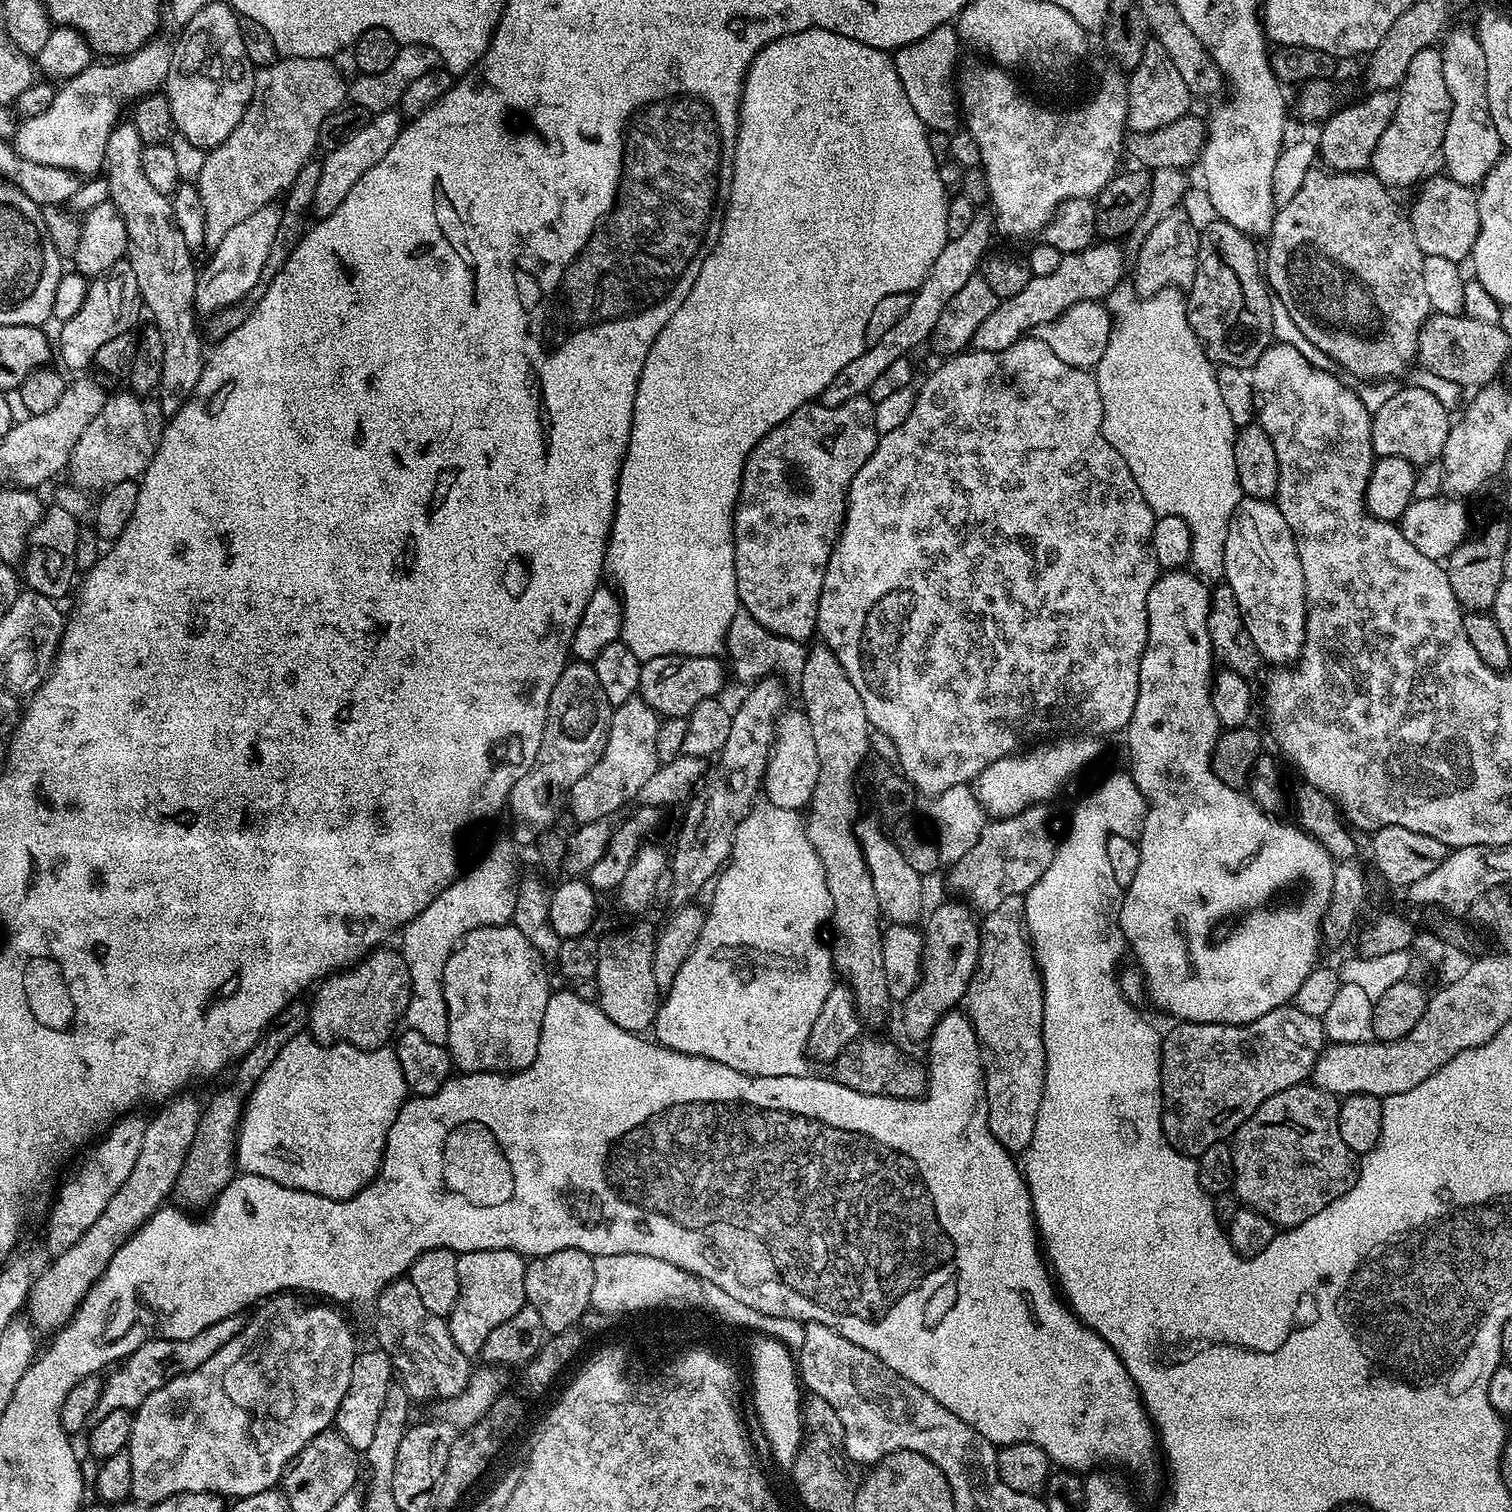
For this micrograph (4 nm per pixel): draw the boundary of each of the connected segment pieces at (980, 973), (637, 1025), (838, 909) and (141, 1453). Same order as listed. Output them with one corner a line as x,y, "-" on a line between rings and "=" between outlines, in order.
1023,896
1005,898
995,910
990,910
983,917
980,926
980,953
978,954
978,962
972,975
972,981
968,987
967,1004
966,1015
971,1020
976,1031
978,1046
980,1047
980,1060
984,1064
984,1085
986,1086
986,1106
988,1107
990,1134
994,1134
994,1138
998,1138
998,1142
1007,1152
1023,1154
1027,1152
1030,1142
1034,1138
1034,1122
1038,1122
1038,1110
1040,1109
1042,1094
1044,1093
1044,1071
1046,1070
1046,1050
1044,1049
1044,987
1040,981
1040,970
1036,967
1036,956
1032,952
1032,942
1029,940
1024,927
=
638,926
628,932
614,932
597,939
598,958
595,962
596,1003
616,1026
633,1034
642,1034
653,1027
658,1004
658,989
654,982
653,956
656,932
648,926
=
823,642
813,643
808,648
798,683
799,703
808,715
820,767
806,809
806,831
810,846
814,846
820,865
824,867
826,890
830,890
830,928
836,931
836,945
833,943
830,948
832,966
839,975
841,972
848,979
845,981
852,990
861,1021
880,1024
884,1020
884,1011
890,1005
888,980
884,977
882,913
864,851
854,831
858,819
856,811
860,808
856,801
856,771
864,764
870,733
866,706
862,706
862,698
858,690
854,690
854,682
846,678
842,662
838,662
836,655
=
277,1294
263,1301
251,1313
253,1316
246,1320
240,1333
234,1338
230,1338
230,1342
226,1342
197,1368
173,1375
172,1379
167,1380
158,1390
151,1392
141,1402
140,1407
135,1409
126,1449
130,1454
131,1499
133,1501
141,1504
157,1504
172,1496
181,1496
184,1492
214,1492
217,1496
225,1498
239,1498
275,1489
281,1483
285,1468
291,1464
296,1455
315,1436
329,1431
333,1427
338,1406
342,1402
342,1398
346,1398
346,1390
350,1390
350,1374
358,1355
356,1340
352,1337
347,1322
335,1312
335,1310
337,1311
335,1307
324,1302
296,1304
295,1298
297,1299
292,1294

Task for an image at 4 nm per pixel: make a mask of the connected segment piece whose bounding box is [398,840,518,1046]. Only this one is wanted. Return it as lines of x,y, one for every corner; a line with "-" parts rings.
500,840
492,844
480,856
480,861
472,869
457,876
453,884
443,888
410,923
404,925
399,933
400,945
398,951
404,957
406,966
410,972
412,983
412,997
408,1003
408,1009
404,1011
404,1020
407,1027
418,1033
427,1041
447,1045
447,1006
443,998
443,970
446,969
447,959
450,958
456,945
460,943
468,932
478,930
479,927
498,927
507,925
514,914
514,902
516,901
516,885
518,883
518,871
516,872
516,856
506,841

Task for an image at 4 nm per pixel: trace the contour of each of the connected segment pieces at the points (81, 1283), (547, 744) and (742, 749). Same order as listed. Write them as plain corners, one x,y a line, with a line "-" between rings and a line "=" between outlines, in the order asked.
177,1095
169,1099
149,1119
142,1134
142,1147
138,1150
138,1158
134,1168
130,1170
130,1178
122,1182
122,1186
110,1198
106,1210
98,1214
94,1226
70,1246
70,1250
61,1252
51,1261
52,1265
44,1273
37,1275
28,1292
26,1312
28,1310
31,1323
41,1332
55,1333
64,1327
76,1309
84,1300
84,1296
92,1289
92,1284
112,1261
112,1255
124,1245
125,1240
144,1224
157,1208
165,1203
167,1196
173,1193
176,1179
184,1165
186,1154
190,1150
190,1142
194,1140
196,1127
202,1111
201,1101
192,1096
=
573,659
564,665
558,682
554,682
554,690
550,690
542,746
536,761
531,770
512,784
506,797
506,812
512,815
516,836
522,843
531,845
540,832
558,820
556,807
562,804
559,792
571,790
574,782
598,762
604,739
608,736
612,710
613,705
608,703
606,694
602,694
602,686
598,686
598,674
591,663
=
765,678
747,689
748,697
732,712
730,738
718,753
716,765
709,767
700,777
700,783
692,789
686,801
688,809
684,812
684,821
680,824
680,833
676,836
676,849
670,852
670,867
673,872
673,888
670,891
673,905
683,906
695,901
696,895
703,890
704,884
711,885
718,873
728,863
732,854
732,841
736,839
736,828
748,814
753,803
752,795
758,792
764,779
764,767
768,764
768,749
772,746
774,725
777,716
785,711
784,688
776,678

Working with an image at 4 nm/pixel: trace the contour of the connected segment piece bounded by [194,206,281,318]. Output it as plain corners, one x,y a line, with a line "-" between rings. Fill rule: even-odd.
269,206
256,210
246,218
246,222
238,222
238,226
222,238
222,242
214,246
216,252
208,265
199,269
196,277
195,310
201,317
207,318
223,308
244,302
252,296
254,286
262,278
262,266
266,266
266,257
270,255
270,246
274,246
274,234
278,234
278,222
281,209

